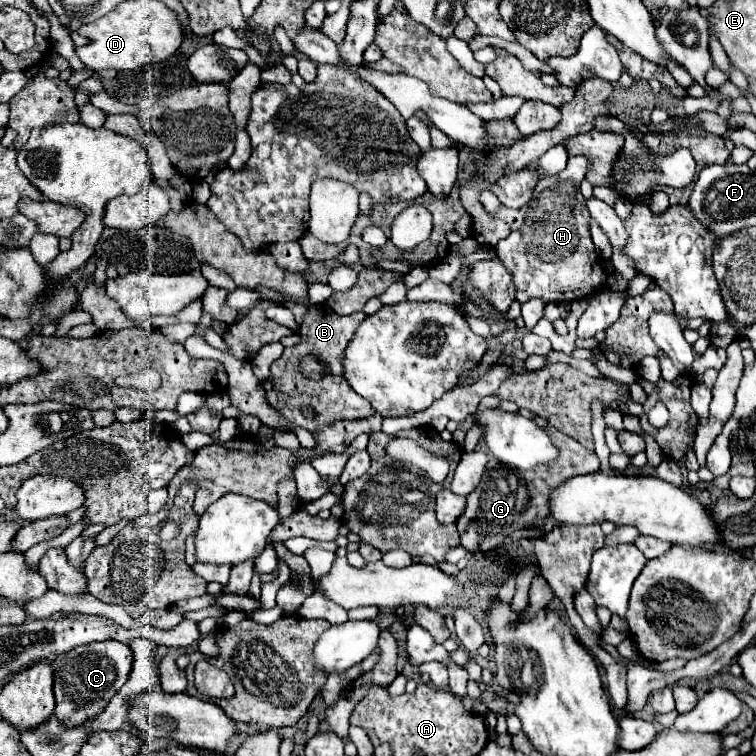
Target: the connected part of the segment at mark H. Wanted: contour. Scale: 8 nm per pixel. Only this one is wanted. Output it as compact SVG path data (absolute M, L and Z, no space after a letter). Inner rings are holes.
M571 156L567 160L567 168L557 176L543 176L537 182L533 198L529 204L513 210L499 202L499 198L483 190L479 194L479 202L483 204L485 212L507 220L511 226L509 238L501 240L495 246L497 258L505 264L505 268L513 274L517 286L517 300L523 304L533 296L539 296L547 302L561 302L563 300L563 286L569 284L569 276L577 276L577 300L587 298L599 286L605 284L607 274L599 256L595 254L595 246L589 234L589 210L585 198L581 196L579 184L585 180L591 162L585 156ZM541 284L551 284L543 292ZM557 284L557 286L555 286ZM535 288L535 290L533 290Z

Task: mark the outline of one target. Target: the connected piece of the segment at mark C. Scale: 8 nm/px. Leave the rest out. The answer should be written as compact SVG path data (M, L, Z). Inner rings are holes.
M105 640L91 642L61 654L55 662L55 716L67 726L79 726L87 718L93 718L107 706L109 698L129 680L133 664L133 652L127 644ZM79 708L79 710L77 710Z

